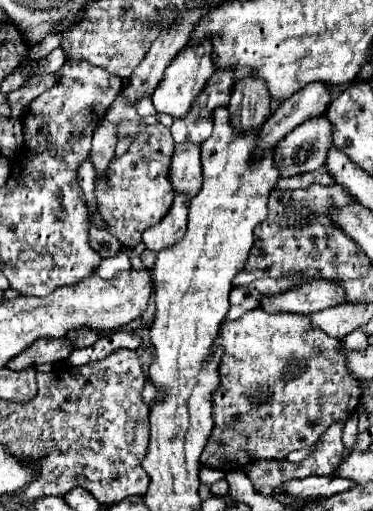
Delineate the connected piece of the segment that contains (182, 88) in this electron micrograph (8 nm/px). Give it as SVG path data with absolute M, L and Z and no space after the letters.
M208 35L194 45L186 45L172 59L172 63L168 65L168 69L164 73L164 79L160 81L160 85L152 93L152 101L154 101L156 111L168 113L172 117L184 117L184 113L188 113L192 101L200 93L200 89L204 89L204 85L208 83L208 79L212 77L214 71L216 71L216 65L214 65L214 59L212 59L212 41L210 41Z

